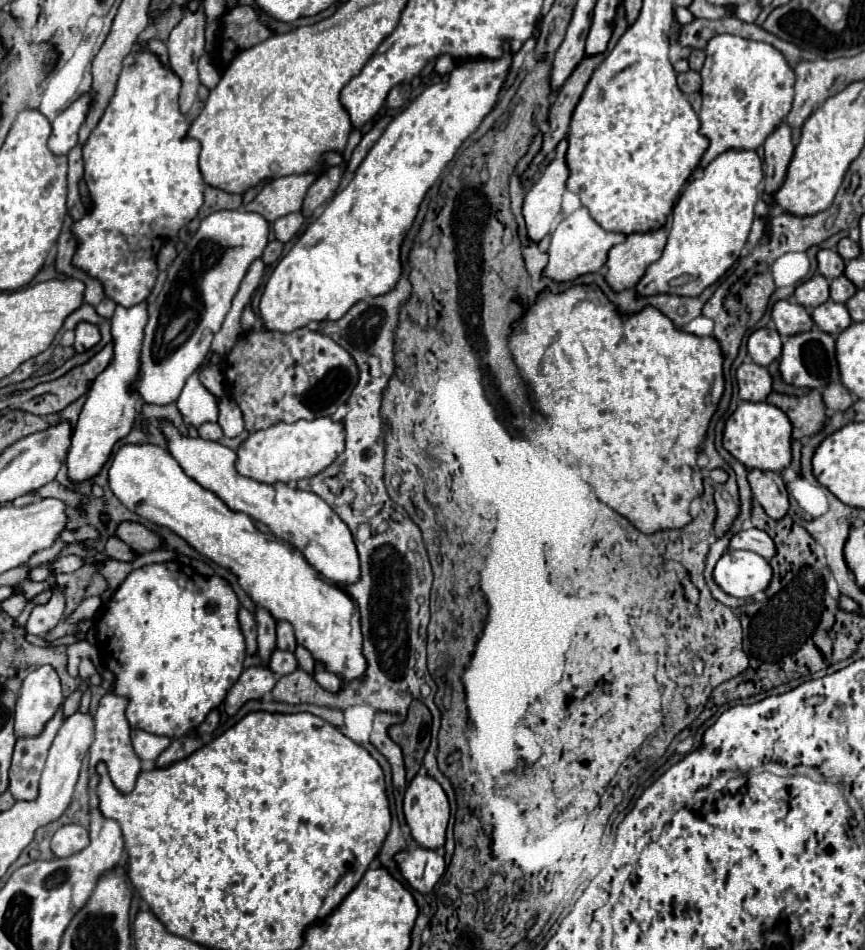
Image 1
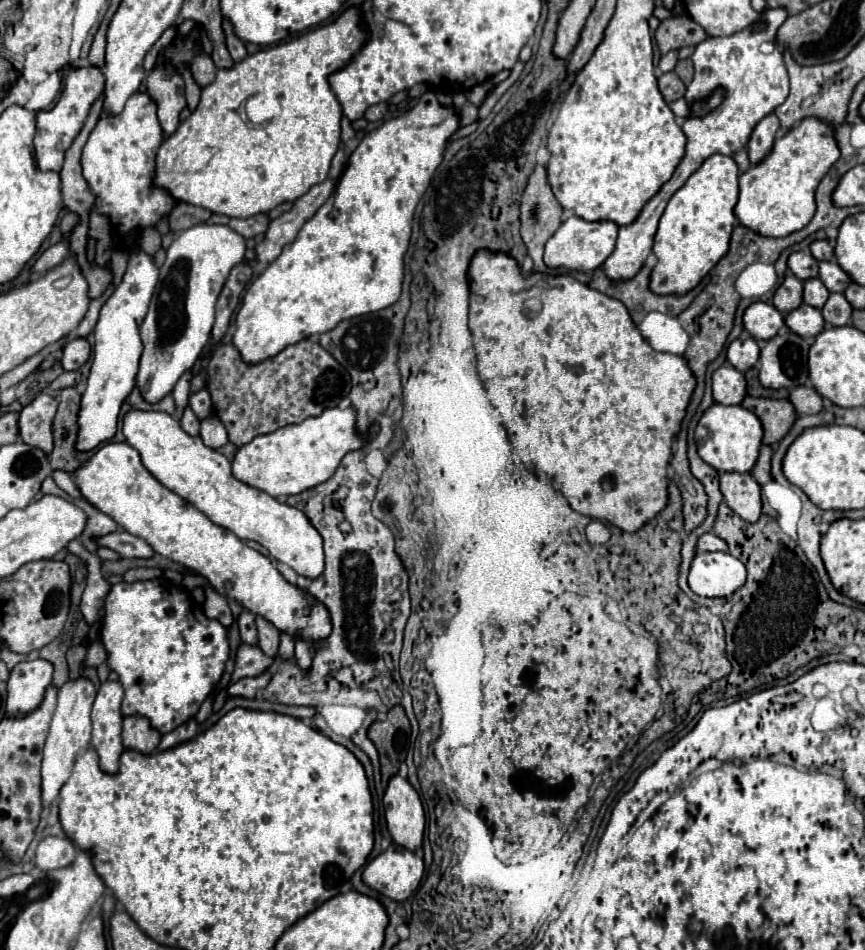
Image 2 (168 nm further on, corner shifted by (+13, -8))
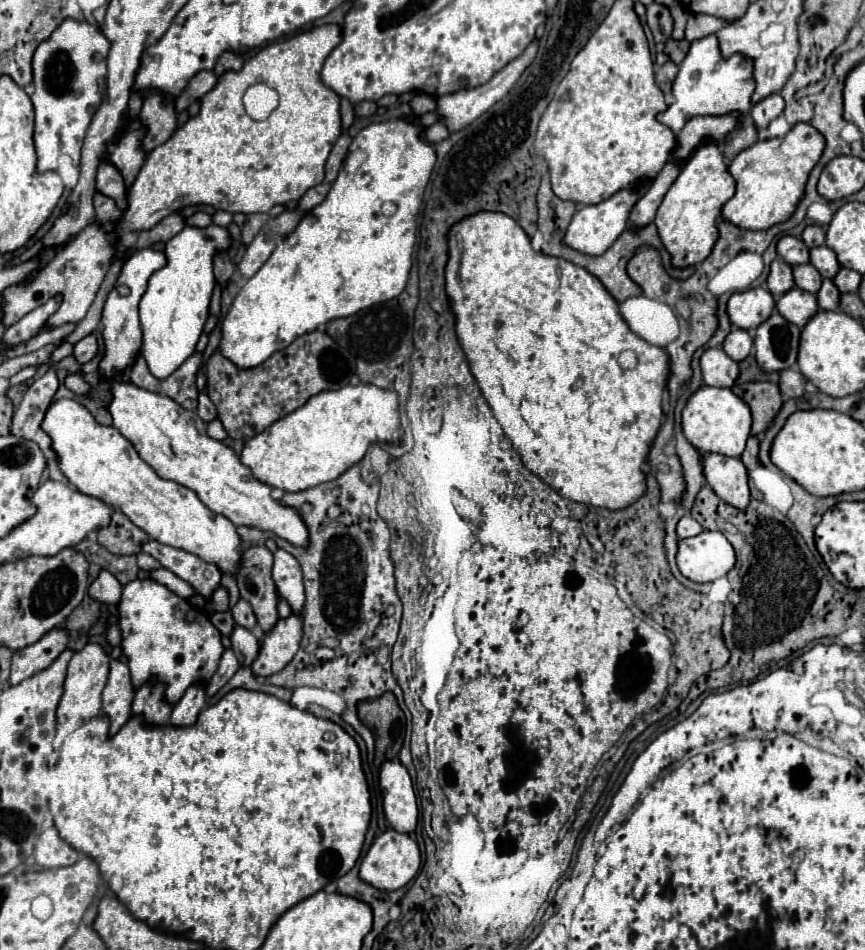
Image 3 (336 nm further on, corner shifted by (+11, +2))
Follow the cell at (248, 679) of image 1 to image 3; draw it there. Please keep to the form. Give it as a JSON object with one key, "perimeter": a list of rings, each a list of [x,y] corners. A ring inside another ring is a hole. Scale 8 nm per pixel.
{"perimeter":[[[290,614],[288,618],[280,618],[272,626],[272,630],[266,632],[266,636],[260,644],[260,652],[258,652],[256,660],[252,662],[252,672],[256,676],[264,676],[264,678],[280,672],[294,658],[294,654],[298,652],[300,640],[302,640],[302,614]]]}

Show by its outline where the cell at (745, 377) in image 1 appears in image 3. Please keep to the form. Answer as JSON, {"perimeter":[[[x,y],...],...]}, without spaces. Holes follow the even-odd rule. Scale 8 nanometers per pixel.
{"perimeter":[[[722,348],[704,350],[704,354],[700,356],[700,368],[704,384],[718,388],[730,388],[740,374],[738,364],[730,360]]]}

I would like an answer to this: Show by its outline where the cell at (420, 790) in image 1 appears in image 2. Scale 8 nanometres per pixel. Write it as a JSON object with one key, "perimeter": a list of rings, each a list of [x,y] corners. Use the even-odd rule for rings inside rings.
{"perimeter":[[[394,776],[388,782],[382,802],[392,840],[408,850],[418,850],[426,828],[426,814],[418,792],[406,778]]]}

